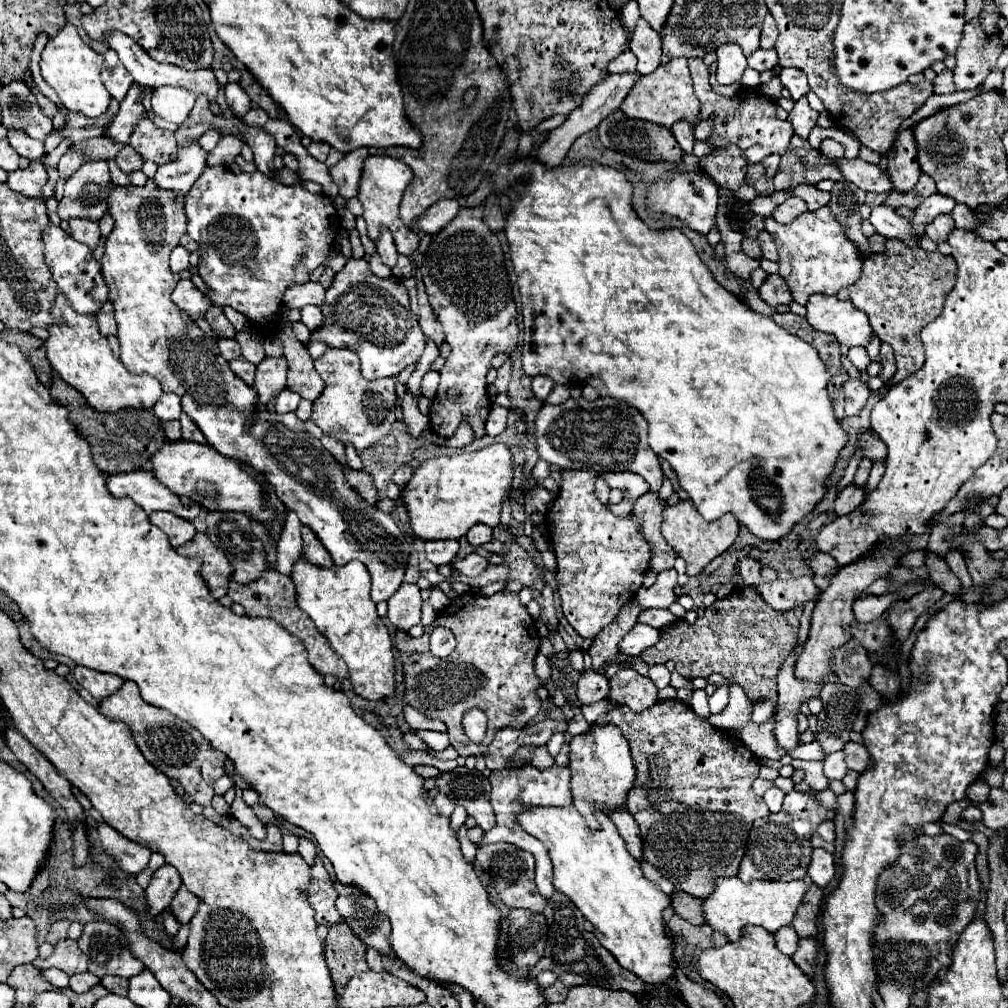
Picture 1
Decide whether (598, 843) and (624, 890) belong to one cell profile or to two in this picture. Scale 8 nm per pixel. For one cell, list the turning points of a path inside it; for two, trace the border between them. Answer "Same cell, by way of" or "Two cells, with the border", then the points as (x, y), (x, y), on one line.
Same cell, by way of (614, 867)

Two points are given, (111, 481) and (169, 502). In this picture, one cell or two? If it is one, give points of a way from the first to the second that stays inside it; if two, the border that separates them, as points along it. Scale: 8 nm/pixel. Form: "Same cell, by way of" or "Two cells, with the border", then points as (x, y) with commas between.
Same cell, by way of (159, 491)

